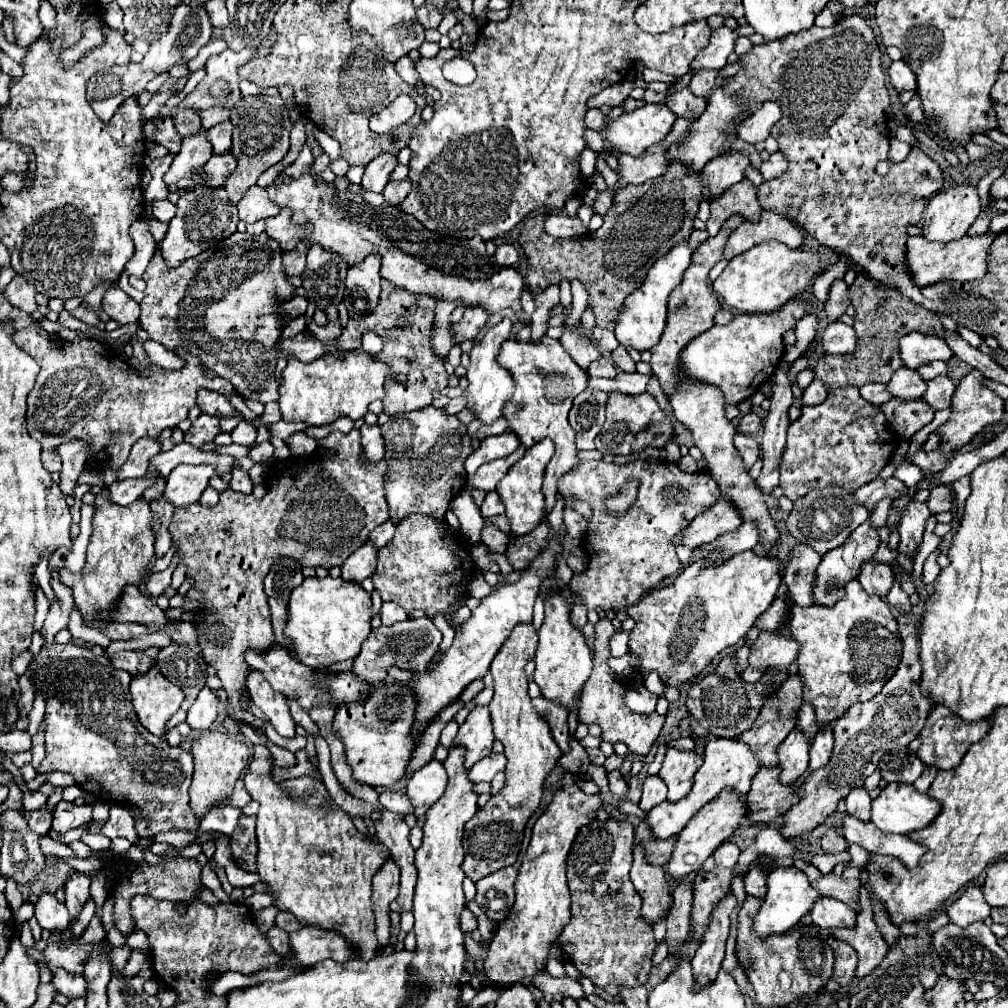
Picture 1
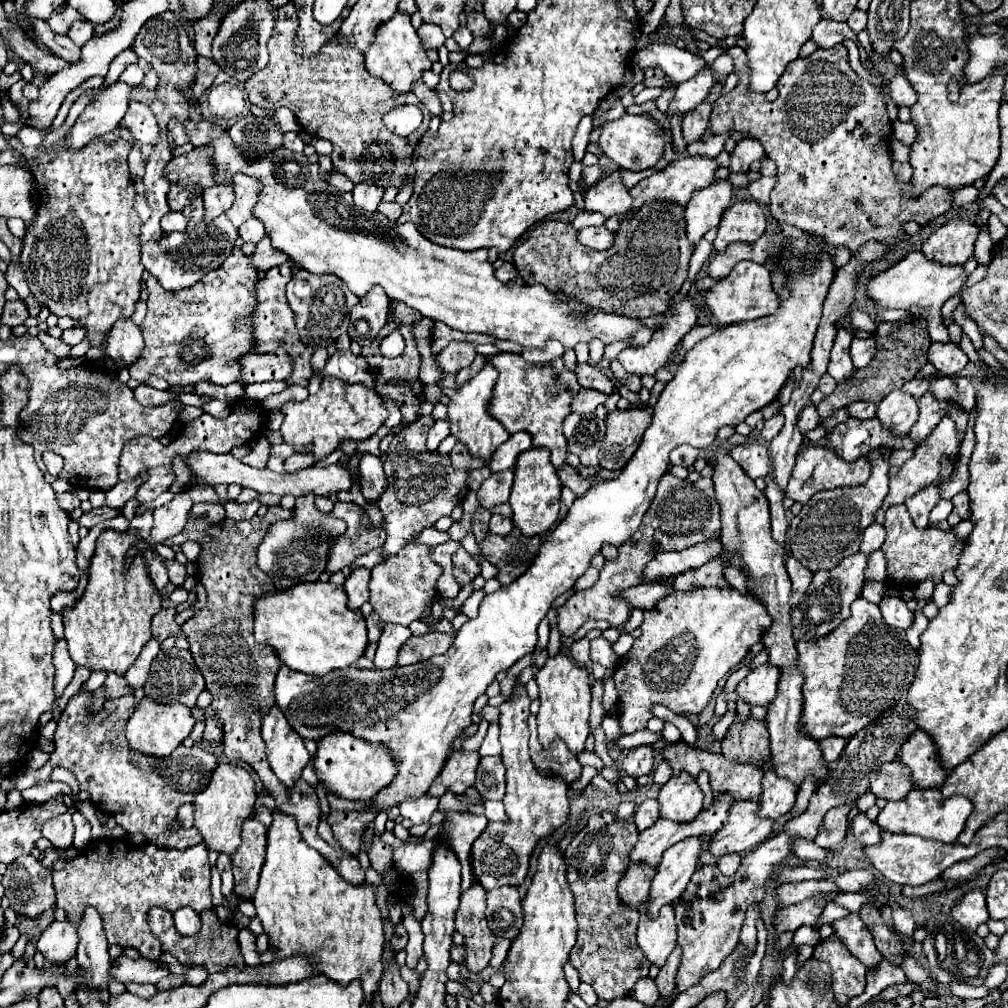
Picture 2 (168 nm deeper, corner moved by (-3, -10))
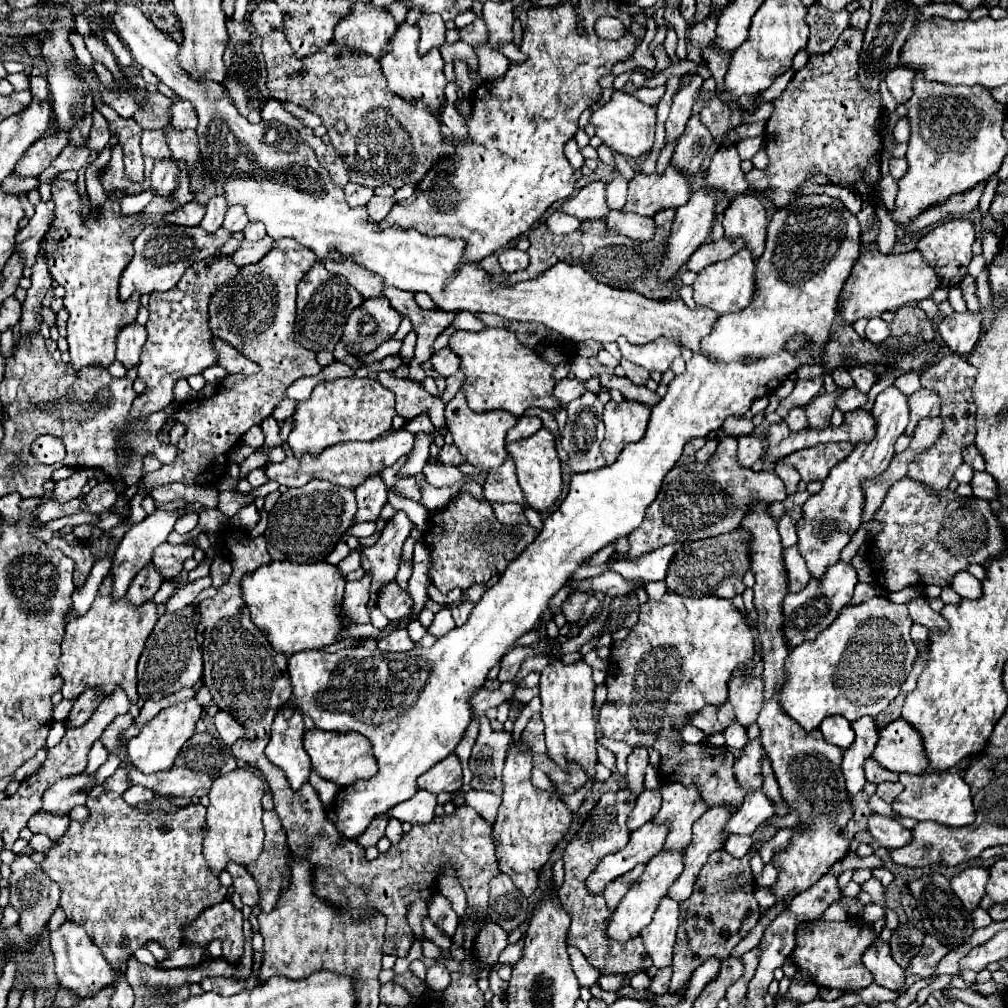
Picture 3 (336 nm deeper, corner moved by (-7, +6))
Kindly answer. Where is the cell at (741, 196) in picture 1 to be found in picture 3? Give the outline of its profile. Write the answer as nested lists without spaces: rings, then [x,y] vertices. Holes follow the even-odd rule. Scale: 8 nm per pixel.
[[[753,194],[737,196],[729,204],[729,208],[725,210],[723,228],[725,228],[725,238],[731,240],[731,242],[741,238],[745,242],[745,248],[751,250],[751,254],[755,256],[755,260],[763,254],[763,248],[765,248],[765,228],[767,228],[767,212],[763,208],[763,202],[757,196],[753,196]]]

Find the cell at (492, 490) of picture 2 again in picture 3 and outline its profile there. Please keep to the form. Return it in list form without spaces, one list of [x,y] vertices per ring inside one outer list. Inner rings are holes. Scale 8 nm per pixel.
[[[507,458],[503,468],[495,468],[489,472],[489,478],[483,486],[483,494],[489,502],[517,502],[527,508],[527,502],[515,476],[515,462],[511,458]]]

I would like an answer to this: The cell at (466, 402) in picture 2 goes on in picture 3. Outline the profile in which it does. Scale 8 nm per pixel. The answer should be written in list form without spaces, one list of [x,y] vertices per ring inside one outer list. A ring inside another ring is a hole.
[[[463,390],[457,392],[457,396],[447,404],[445,408],[445,418],[447,418],[447,428],[453,434],[455,446],[459,448],[459,452],[463,454],[465,462],[469,462],[475,468],[483,468],[483,470],[493,470],[499,468],[503,464],[503,460],[507,460],[507,452],[505,452],[505,434],[511,426],[517,424],[517,418],[507,414],[507,412],[483,412],[477,414],[473,410],[467,408],[465,402],[465,394]]]

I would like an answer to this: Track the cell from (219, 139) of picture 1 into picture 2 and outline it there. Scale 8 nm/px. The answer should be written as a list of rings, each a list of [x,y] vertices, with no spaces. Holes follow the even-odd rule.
[[[211,144],[199,146],[189,154],[177,156],[167,164],[167,180],[185,182],[185,184],[201,184],[203,188],[215,184],[215,162],[211,160]]]

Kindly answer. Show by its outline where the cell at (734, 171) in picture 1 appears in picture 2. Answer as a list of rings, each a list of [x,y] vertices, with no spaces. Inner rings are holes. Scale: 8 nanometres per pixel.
[[[713,180],[709,186],[695,190],[687,208],[687,236],[695,244],[703,238],[703,234],[715,226],[719,226],[721,214],[729,208],[733,200],[735,188],[729,180]]]

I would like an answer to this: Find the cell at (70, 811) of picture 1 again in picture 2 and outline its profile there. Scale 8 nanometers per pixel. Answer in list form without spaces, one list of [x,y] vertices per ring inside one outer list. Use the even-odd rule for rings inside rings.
[[[67,812],[57,816],[55,820],[49,820],[43,826],[43,836],[51,840],[51,844],[57,848],[69,848],[73,844],[73,832],[75,832],[75,826],[71,822],[71,814]]]

